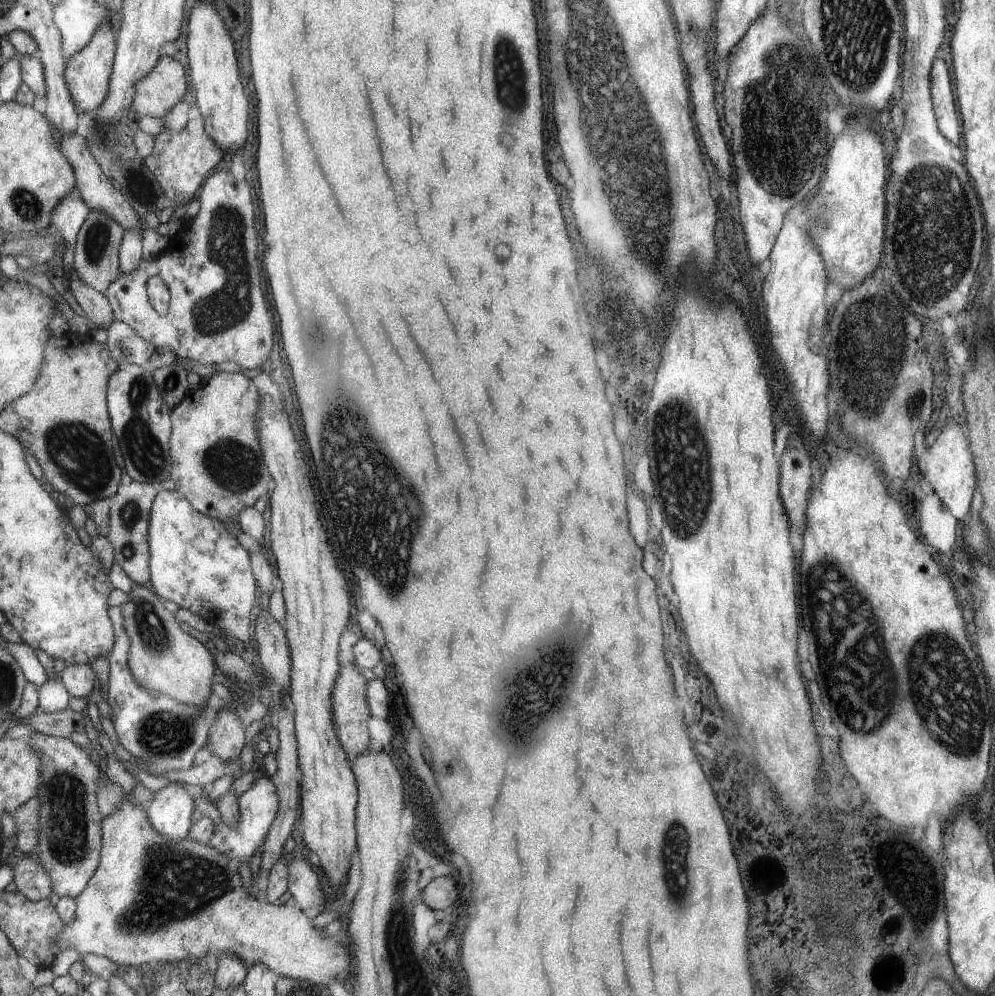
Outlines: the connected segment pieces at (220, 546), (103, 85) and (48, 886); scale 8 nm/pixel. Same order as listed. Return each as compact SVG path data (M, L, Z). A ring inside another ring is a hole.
M163 489L157 495L151 511L150 551L150 567L152 574L150 586L162 599L171 600L178 604L179 607L185 608L196 615L210 620L217 628L217 635L225 634L225 636L233 636L233 638L238 638L249 644L249 614L251 614L251 608L253 608L253 602L255 602L255 582L253 582L253 577L255 575L251 574L251 554L243 548L243 544L237 540L237 537L230 533L230 530L221 519L210 517L198 511L181 491Z
M109 22L101 25L94 39L85 48L67 59L65 80L81 113L98 110L108 97L118 47L118 38L115 38L115 32L111 30L113 27L113 23Z
M13 854L6 858L7 866L14 870L17 890L29 900L40 901L54 892L53 881L45 865L35 855Z

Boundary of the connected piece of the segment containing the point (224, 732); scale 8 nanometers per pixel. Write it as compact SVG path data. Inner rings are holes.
M221 711L209 736L211 754L226 761L239 758L245 746L245 728L237 711Z

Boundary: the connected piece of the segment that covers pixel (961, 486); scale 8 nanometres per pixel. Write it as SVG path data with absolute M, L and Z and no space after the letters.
M943 426L937 438L930 447L918 458L918 469L922 479L932 486L939 500L947 510L959 521L967 514L971 494L975 490L975 466L973 456L967 450L967 438L959 426Z

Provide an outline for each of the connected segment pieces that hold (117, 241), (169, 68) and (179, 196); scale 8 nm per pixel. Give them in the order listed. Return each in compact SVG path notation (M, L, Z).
M93 209L81 227L74 252L73 266L81 282L106 294L109 285L121 275L120 248L124 242L126 228L105 211Z
M161 57L156 68L137 84L133 110L140 117L164 117L187 94L188 73L179 60Z
M201 114L191 119L181 132L161 131L156 135L153 154L146 158L146 165L155 172L157 180L163 184L167 196L176 206L191 202L199 186L203 186L210 176L209 172L223 160L224 150L209 136L204 116Z

